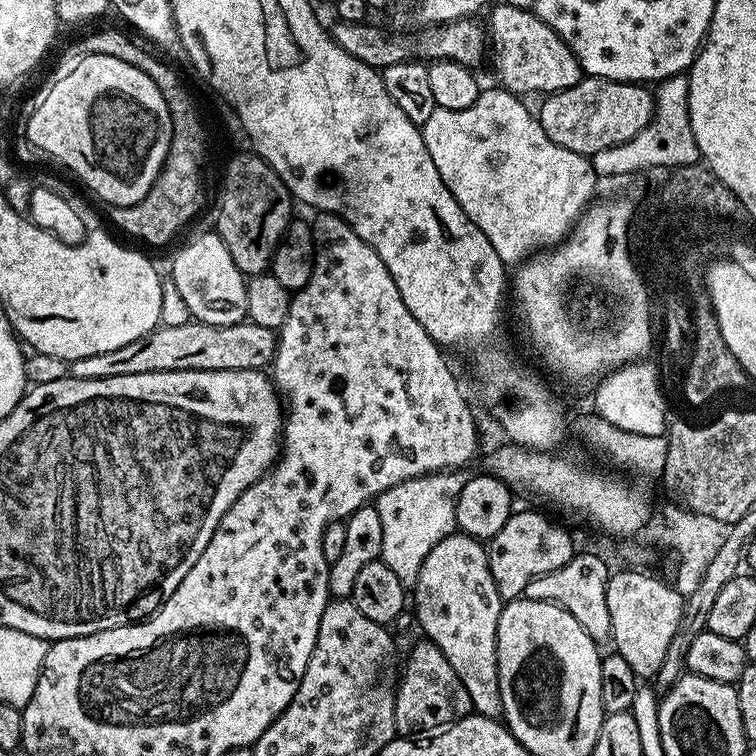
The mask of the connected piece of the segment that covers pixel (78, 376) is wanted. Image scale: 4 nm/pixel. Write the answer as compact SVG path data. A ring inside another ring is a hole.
M199 322L172 324L169 328L157 326L134 342L118 346L118 350L106 350L106 354L90 354L86 358L71 361L70 376L74 380L101 380L126 374L147 372L221 372L222 370L267 369L276 356L278 332L275 328L258 326L251 322L234 326L210 326Z

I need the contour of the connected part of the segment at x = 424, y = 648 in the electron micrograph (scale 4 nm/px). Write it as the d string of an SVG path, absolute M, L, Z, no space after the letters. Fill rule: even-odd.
M420 638L409 650L404 673L400 676L400 685L397 683L394 691L394 722L396 735L400 738L427 738L473 715L466 686L462 686L450 662L446 662L446 654L442 654L435 642L427 638Z

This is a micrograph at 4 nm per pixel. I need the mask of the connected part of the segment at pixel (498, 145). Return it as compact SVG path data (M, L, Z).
M485 87L481 91L478 102L474 102L474 106L466 106L466 110L442 110L436 107L434 114L430 114L430 118L426 118L426 122L422 125L426 150L430 150L430 158L434 158L434 166L438 166L438 174L442 174L442 182L446 182L446 186L450 190L450 194L454 194L458 206L462 206L462 210L475 222L478 230L482 230L482 234L486 234L486 238L490 238L490 246L494 246L498 258L502 258L502 262L506 266L519 266L529 256L559 244L571 232L585 208L593 203L592 195L595 194L596 183L598 183L598 177L592 169L591 159L574 150L566 150L566 146L558 146L554 142L550 142L546 130L542 130L537 113L533 109L531 112L524 104L527 103L521 97L515 96L513 92L507 92L505 88Z

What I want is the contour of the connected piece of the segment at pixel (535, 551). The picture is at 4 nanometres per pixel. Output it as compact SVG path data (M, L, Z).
M513 511L512 517L487 541L490 574L494 574L494 586L498 586L501 601L519 600L526 586L534 578L542 578L554 570L562 570L578 551L578 545L572 536L560 524L555 524L548 516L540 512Z

